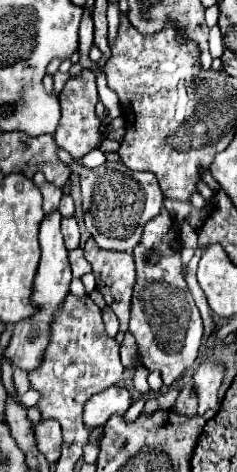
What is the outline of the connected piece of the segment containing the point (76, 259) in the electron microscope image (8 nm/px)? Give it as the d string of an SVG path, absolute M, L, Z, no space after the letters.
M74 249L68 253L68 259L70 259L70 267L72 267L72 275L74 277L82 277L84 273L90 271L90 263L84 259L84 249Z

